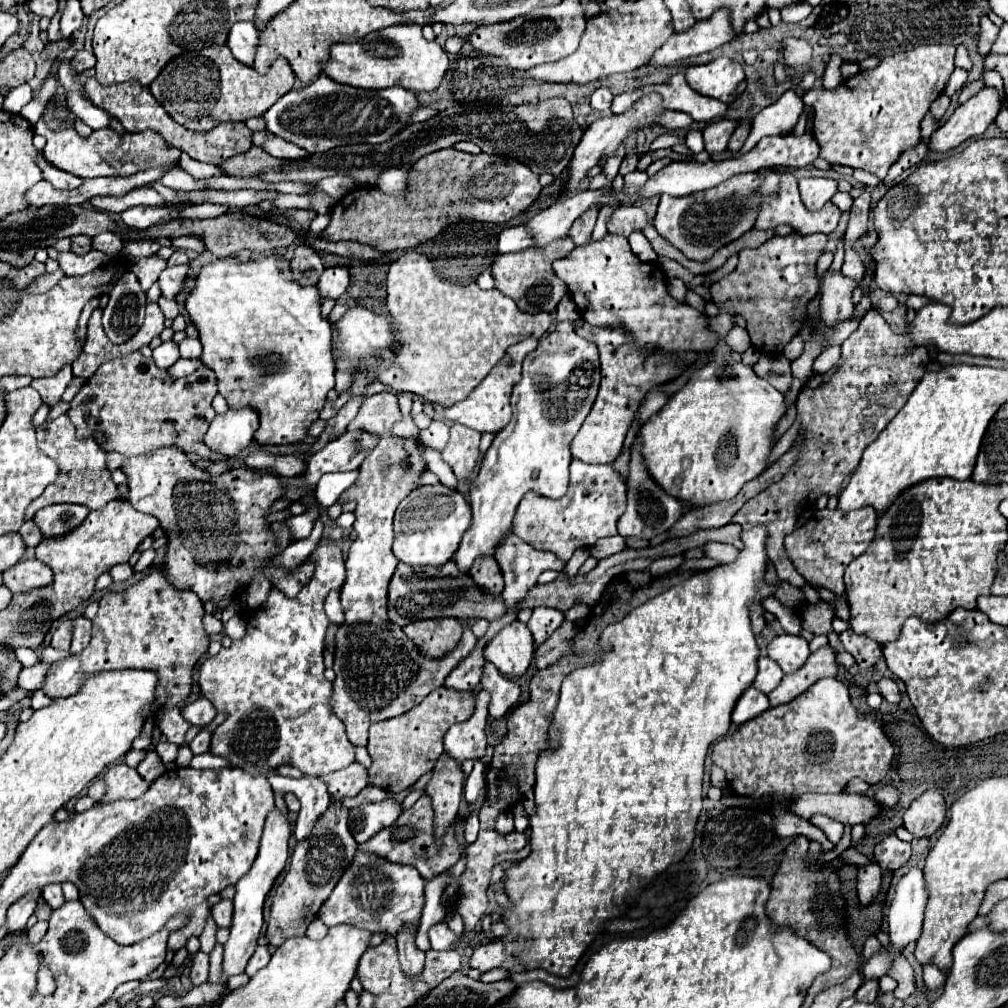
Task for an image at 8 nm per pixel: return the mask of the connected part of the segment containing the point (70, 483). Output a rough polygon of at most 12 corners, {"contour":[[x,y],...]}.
{"contour":[[66,413],[38,425],[60,475],[26,519],[54,503],[96,511],[118,499],[104,451]]}

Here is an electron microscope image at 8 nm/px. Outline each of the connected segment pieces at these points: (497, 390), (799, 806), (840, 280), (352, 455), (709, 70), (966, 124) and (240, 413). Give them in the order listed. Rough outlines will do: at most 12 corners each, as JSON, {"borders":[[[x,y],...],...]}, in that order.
{"borders":[[[536,339],[508,347],[444,419],[480,433],[510,421],[510,393]],[[842,791],[804,793],[790,811],[806,821],[826,815],[844,825],[870,821],[880,807]],[[842,271],[822,275],[822,321],[854,313],[856,281]],[[346,431],[310,457],[302,487],[324,473],[358,469],[378,439]],[[718,57],[686,69],[694,91],[730,105],[744,67]],[[980,89],[932,133],[944,153],[982,135],[996,119],[1000,95]],[[252,407],[214,417],[204,443],[234,457],[254,439]]]}

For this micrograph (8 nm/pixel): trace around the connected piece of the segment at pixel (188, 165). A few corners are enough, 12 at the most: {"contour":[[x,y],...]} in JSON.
{"contour":[[182,153],[182,169],[194,179],[222,175],[210,163],[200,163]]}

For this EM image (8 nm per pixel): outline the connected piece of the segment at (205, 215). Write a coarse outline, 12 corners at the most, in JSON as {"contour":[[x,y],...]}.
{"contour":[[203,203],[180,209],[183,219],[208,219],[224,215],[224,205]]}

